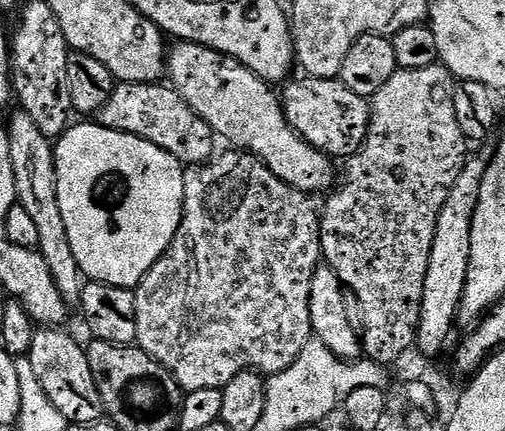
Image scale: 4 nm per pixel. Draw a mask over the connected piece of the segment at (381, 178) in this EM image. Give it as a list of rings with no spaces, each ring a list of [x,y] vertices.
[[[435,64],[428,68],[412,68],[400,70],[376,92],[372,99],[372,113],[370,116],[370,133],[366,139],[366,145],[345,163],[346,183],[339,185],[325,199],[326,207],[321,207],[320,221],[322,223],[322,257],[325,265],[331,266],[340,276],[343,286],[351,295],[358,297],[357,309],[379,310],[380,308],[396,308],[397,310],[421,310],[421,301],[424,300],[424,280],[428,273],[429,254],[432,252],[433,237],[436,236],[437,218],[445,201],[448,200],[449,190],[453,188],[453,182],[459,176],[462,166],[468,159],[468,139],[463,126],[456,116],[456,107],[453,103],[454,87],[456,79],[450,73],[448,67]]]

